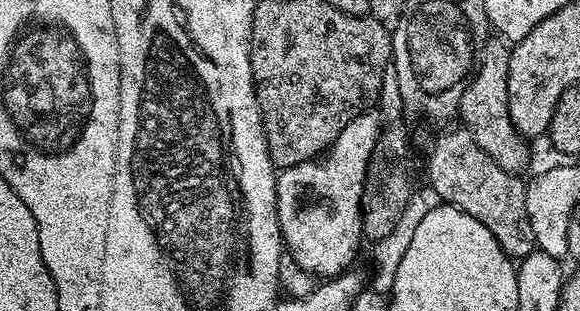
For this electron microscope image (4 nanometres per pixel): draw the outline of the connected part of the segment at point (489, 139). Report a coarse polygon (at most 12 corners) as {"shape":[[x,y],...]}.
{"shape":[[488,37],[459,105],[477,144],[522,175],[528,143],[507,103],[511,52]]}

